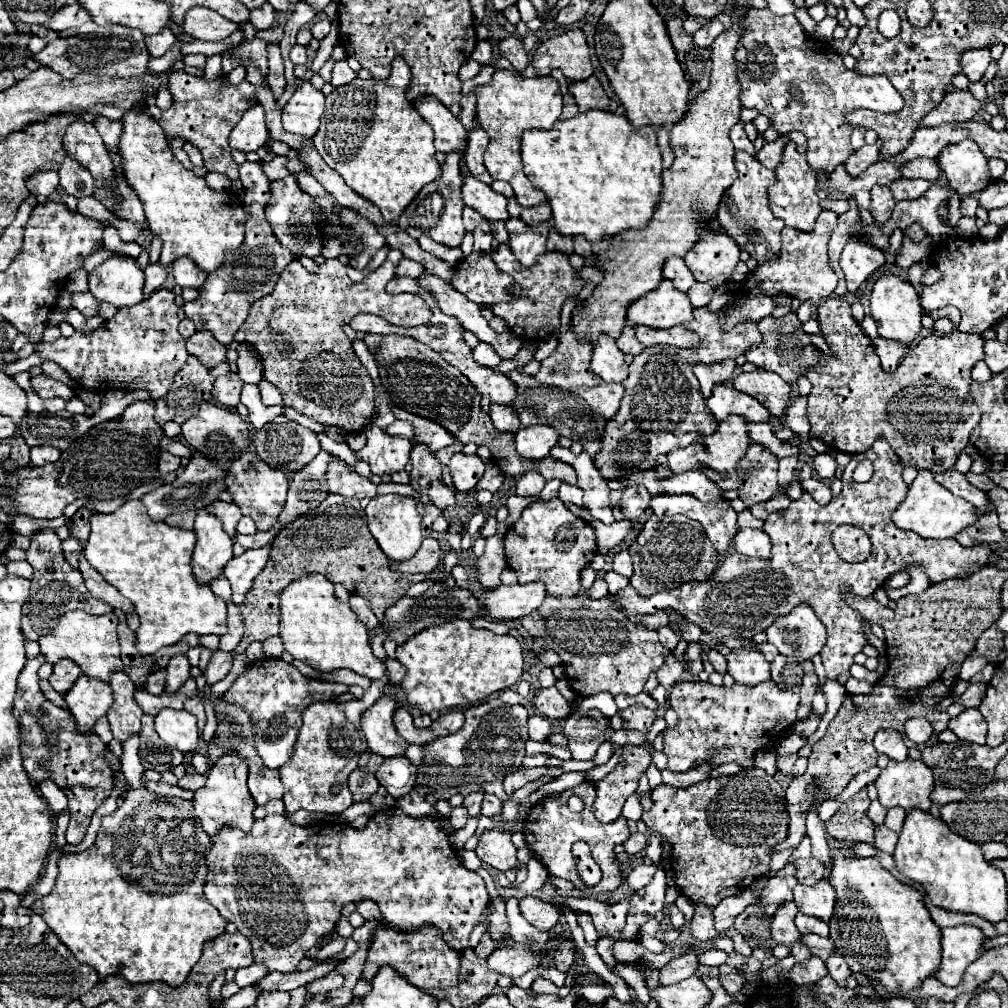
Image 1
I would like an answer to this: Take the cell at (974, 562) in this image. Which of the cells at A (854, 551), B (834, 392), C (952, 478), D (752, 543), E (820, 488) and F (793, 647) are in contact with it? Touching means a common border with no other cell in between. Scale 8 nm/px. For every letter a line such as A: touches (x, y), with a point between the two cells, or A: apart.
A: touches (837, 551)
B: touches (889, 446)
C: apart
D: touches (757, 557)
E: touches (816, 500)
F: touches (815, 614)

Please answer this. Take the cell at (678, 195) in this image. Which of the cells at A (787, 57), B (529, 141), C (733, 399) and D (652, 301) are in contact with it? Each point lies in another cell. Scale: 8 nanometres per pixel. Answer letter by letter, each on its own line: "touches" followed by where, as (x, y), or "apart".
A: touches (734, 58)
B: touches (649, 219)
C: apart
D: touches (639, 298)

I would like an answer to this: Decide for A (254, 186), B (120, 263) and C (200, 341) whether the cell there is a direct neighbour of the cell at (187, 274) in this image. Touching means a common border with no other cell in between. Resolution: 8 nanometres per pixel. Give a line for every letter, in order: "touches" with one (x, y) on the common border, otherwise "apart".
A: touches (204, 282)
B: apart
C: apart

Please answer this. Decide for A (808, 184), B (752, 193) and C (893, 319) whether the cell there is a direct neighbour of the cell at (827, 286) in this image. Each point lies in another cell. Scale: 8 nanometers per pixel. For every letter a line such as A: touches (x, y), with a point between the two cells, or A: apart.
A: touches (804, 230)
B: touches (780, 248)
C: apart

